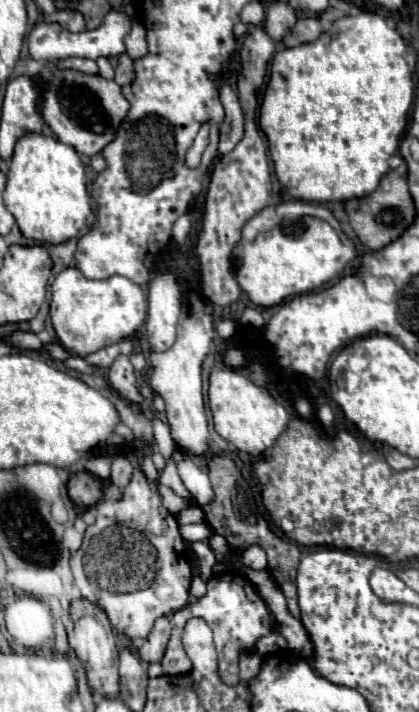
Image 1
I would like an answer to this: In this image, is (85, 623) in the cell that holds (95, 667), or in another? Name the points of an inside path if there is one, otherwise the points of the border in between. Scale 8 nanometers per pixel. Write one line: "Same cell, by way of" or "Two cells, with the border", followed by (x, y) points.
Same cell, by way of (91, 645)

